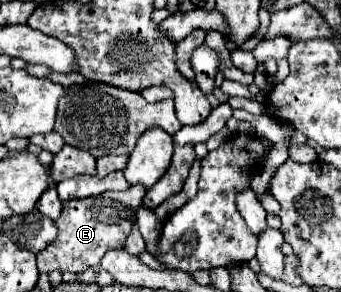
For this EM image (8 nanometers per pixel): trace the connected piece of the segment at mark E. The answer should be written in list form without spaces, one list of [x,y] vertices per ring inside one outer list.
[[[130,186],[124,192],[104,192],[100,196],[82,198],[82,200],[66,200],[60,218],[54,222],[58,228],[56,240],[48,244],[42,252],[36,254],[40,272],[82,272],[90,266],[100,264],[100,256],[108,250],[124,248],[124,242],[132,230],[132,220],[136,208],[140,208],[140,200],[144,198],[146,188]]]

